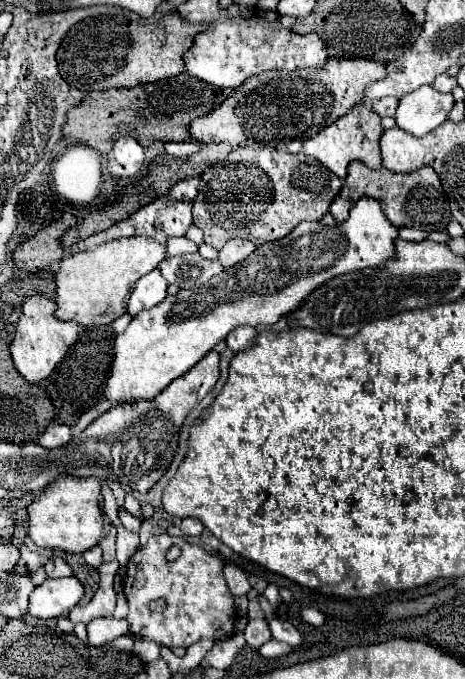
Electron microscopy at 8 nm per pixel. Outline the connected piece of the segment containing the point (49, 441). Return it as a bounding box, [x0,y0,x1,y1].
[38,423,72,449]

